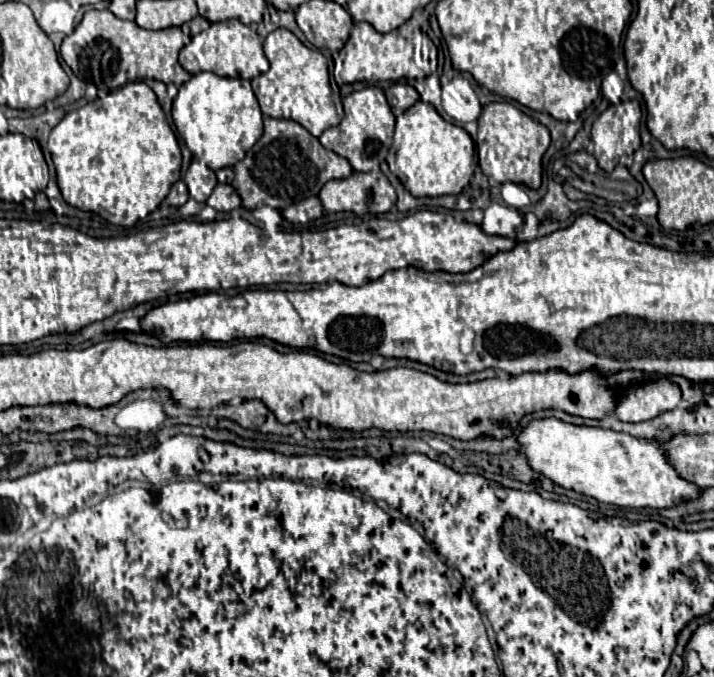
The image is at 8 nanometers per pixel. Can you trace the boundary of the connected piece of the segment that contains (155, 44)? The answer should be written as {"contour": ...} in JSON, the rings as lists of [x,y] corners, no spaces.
{"contour":[[[89,10],[77,24],[73,34],[65,36],[61,44],[61,58],[83,82],[93,82],[99,90],[115,90],[127,82],[135,80],[161,80],[165,84],[173,82],[181,86],[191,76],[177,62],[177,54],[191,41],[181,28],[163,30],[127,30],[129,20],[115,18],[109,10]]]}

